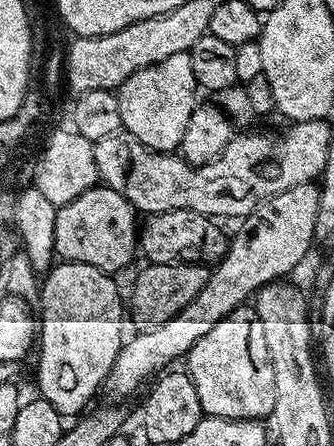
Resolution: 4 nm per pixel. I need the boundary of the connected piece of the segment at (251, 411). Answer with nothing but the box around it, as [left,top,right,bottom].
[184,305,276,421]

